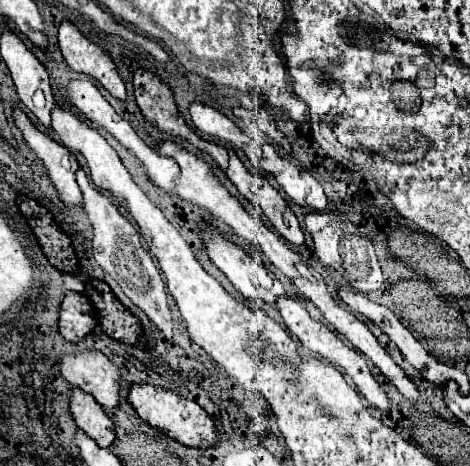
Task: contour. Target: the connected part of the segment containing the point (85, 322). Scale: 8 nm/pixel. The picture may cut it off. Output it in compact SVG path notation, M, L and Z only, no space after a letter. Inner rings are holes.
M68 291L60 305L60 333L70 343L80 343L86 335L92 335L98 327L98 317L94 315L84 293Z

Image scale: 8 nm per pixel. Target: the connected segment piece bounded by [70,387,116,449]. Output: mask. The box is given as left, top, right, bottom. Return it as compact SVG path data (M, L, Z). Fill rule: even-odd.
M72 387L72 401L70 401L70 411L76 421L76 425L90 435L100 447L108 449L112 441L116 439L114 423L112 419L104 413L102 405L96 403L96 399L76 387Z

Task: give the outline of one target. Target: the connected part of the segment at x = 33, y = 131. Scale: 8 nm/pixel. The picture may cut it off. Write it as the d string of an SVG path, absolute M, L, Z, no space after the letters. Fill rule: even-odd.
M14 109L12 117L14 117L14 125L22 131L24 139L28 139L26 143L34 149L38 159L46 165L54 187L60 191L60 199L68 207L80 205L82 195L74 175L78 169L76 157L62 143L54 141L50 135L36 129L36 125L28 119L28 115L22 109Z

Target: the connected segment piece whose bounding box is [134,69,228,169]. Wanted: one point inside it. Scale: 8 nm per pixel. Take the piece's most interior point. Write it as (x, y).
(154, 98)

